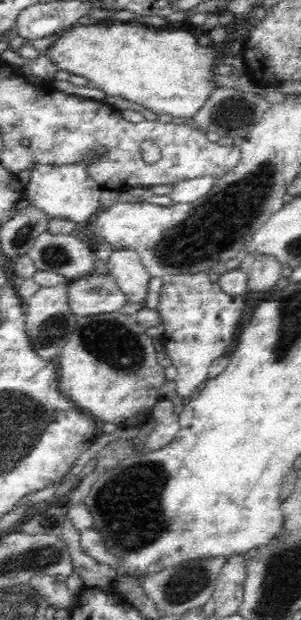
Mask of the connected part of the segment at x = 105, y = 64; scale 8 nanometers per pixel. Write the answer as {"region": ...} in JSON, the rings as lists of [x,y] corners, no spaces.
{"region":[[[107,20],[94,24],[72,24],[58,34],[52,44],[44,50],[37,50],[38,57],[48,59],[59,70],[85,76],[90,84],[101,88],[108,96],[118,96],[149,108],[157,117],[170,116],[172,119],[192,118],[200,108],[206,95],[215,87],[209,81],[214,72],[216,60],[221,51],[211,46],[201,46],[192,33],[178,30],[157,30],[156,27],[131,21]]]}

